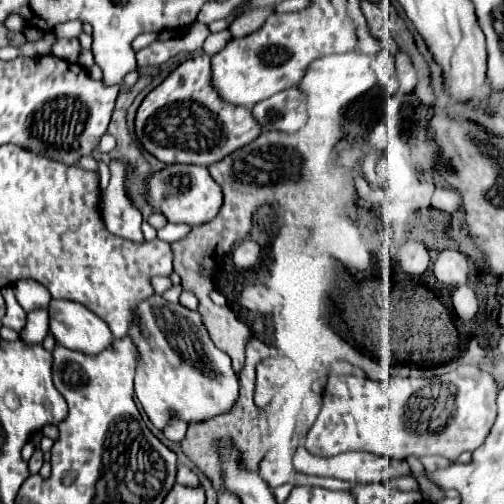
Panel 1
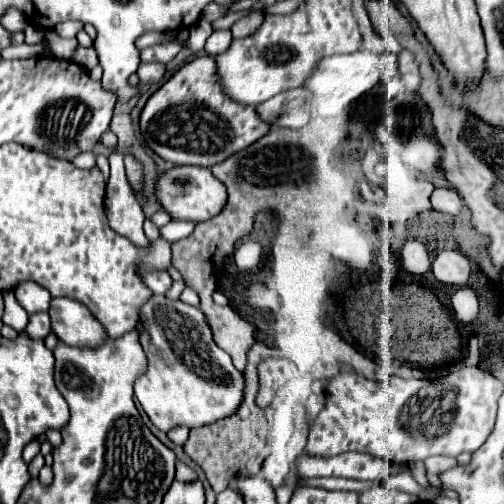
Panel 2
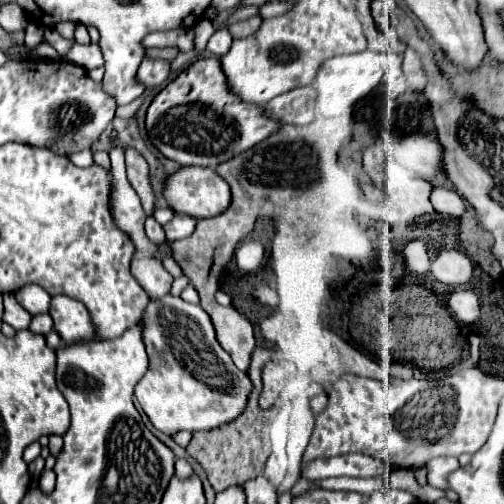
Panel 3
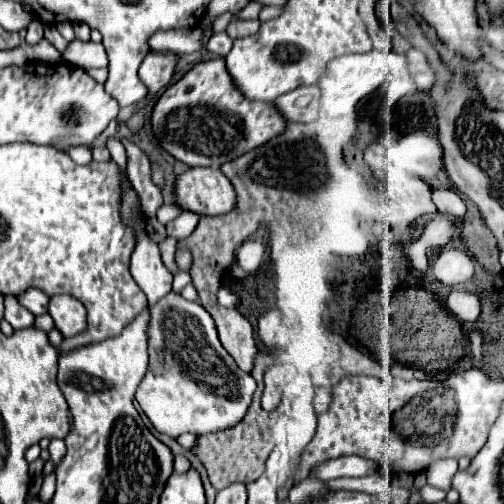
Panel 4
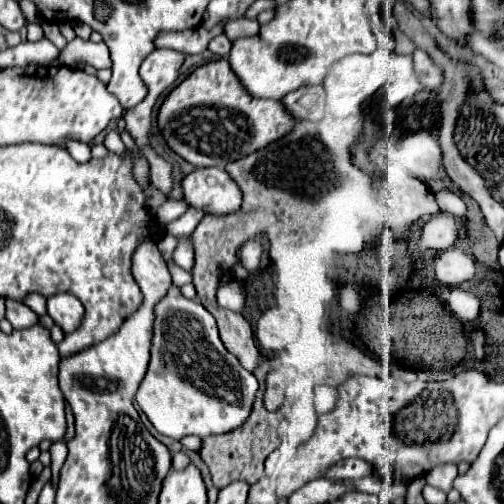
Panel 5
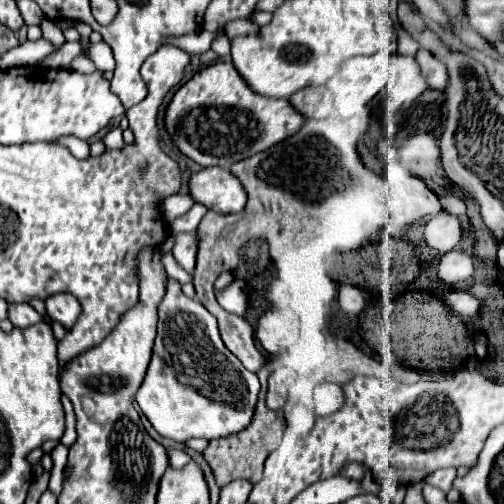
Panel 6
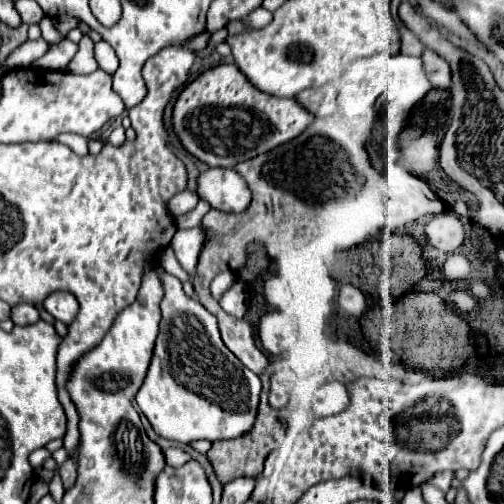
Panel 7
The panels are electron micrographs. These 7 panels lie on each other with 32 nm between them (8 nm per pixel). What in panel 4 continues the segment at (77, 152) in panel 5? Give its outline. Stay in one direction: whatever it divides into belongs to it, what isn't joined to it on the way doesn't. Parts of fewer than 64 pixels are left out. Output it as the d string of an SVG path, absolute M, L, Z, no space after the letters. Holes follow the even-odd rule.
M80 146L80 148L70 148L70 158L76 162L76 164L80 164L80 166L84 166L84 164L90 164L92 162L92 152L90 152L90 148L86 148L86 146Z

